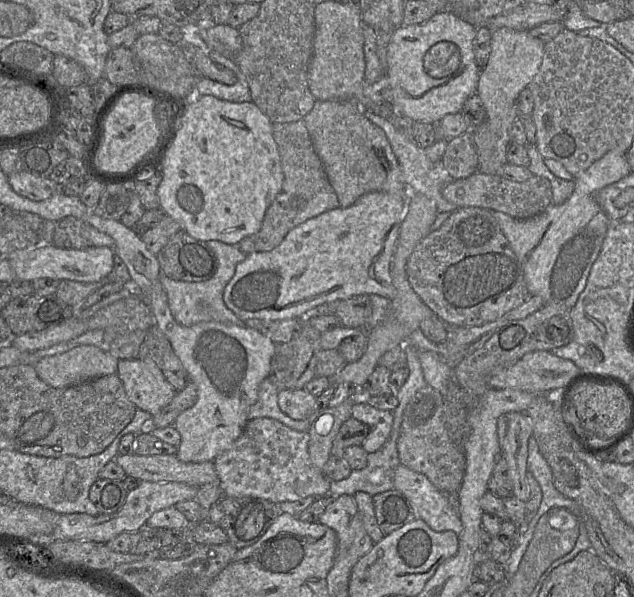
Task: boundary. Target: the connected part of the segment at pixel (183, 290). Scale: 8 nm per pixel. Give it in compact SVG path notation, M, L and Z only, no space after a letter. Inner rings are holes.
M210 240L207 244L218 259L218 269L210 279L199 282L179 281L169 278L161 270L160 281L167 293L170 311L174 319L183 326L192 326L212 319L216 321L226 319L239 324L237 317L226 306L223 294L226 285L235 274L236 266L246 258L247 254L238 245L227 244L219 240Z

